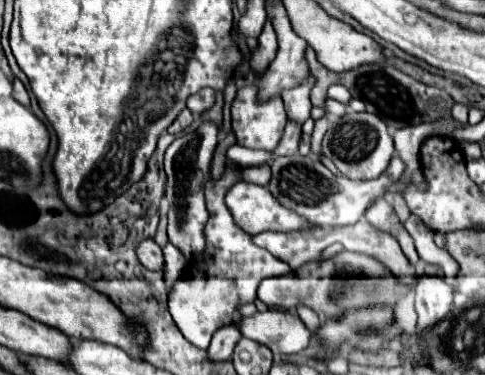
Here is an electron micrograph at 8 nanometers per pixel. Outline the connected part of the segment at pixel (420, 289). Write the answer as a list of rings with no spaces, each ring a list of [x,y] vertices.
[[[417,278],[415,308],[419,314],[417,334],[431,330],[437,322],[445,320],[453,302],[453,288],[443,278]]]

